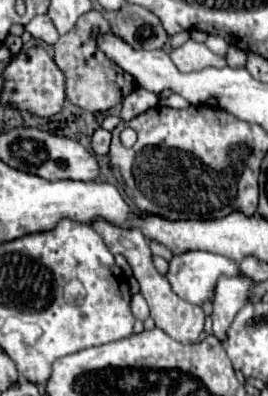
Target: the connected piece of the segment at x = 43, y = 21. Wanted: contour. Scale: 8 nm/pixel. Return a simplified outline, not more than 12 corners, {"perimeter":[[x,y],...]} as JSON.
{"perimeter":[[34,16],[26,26],[34,38],[48,44],[58,32],[48,16]]}

